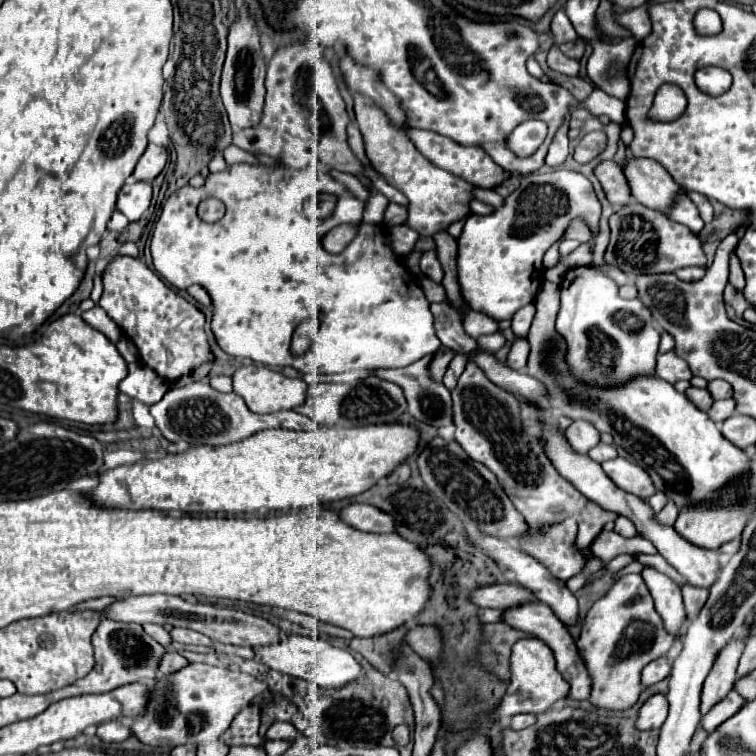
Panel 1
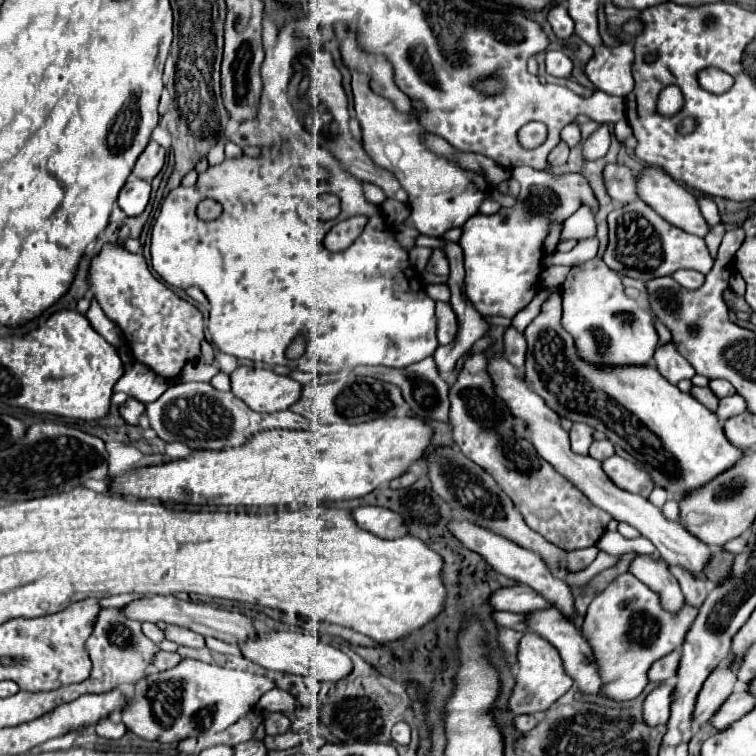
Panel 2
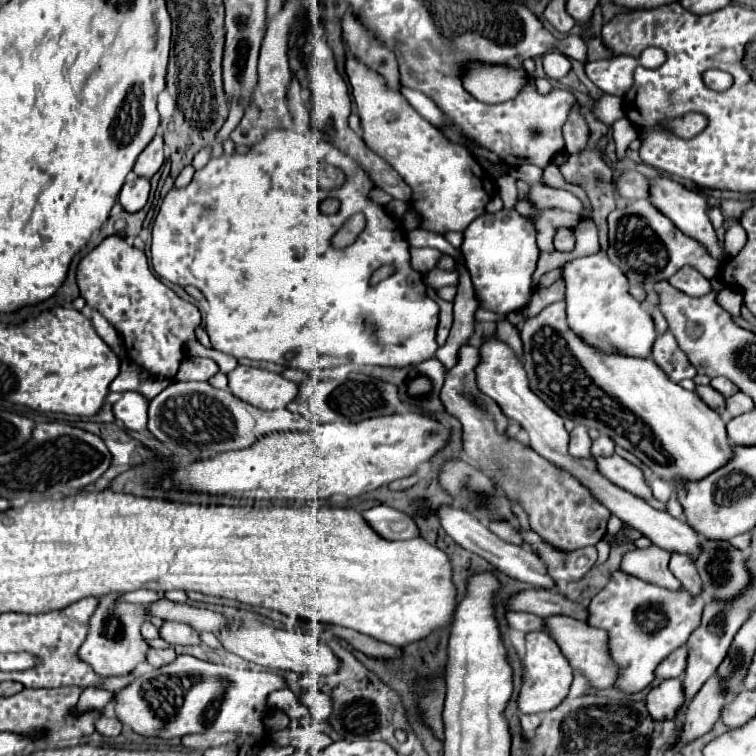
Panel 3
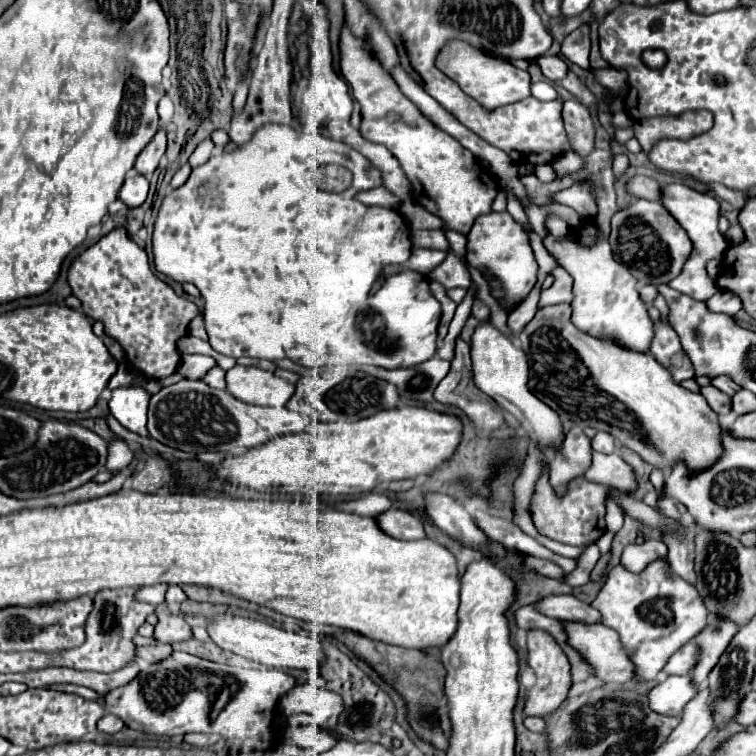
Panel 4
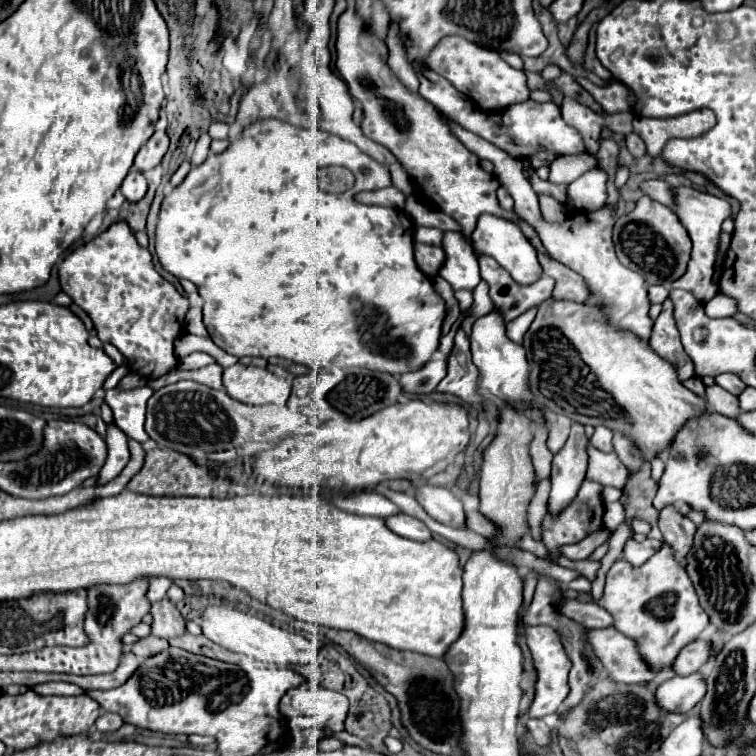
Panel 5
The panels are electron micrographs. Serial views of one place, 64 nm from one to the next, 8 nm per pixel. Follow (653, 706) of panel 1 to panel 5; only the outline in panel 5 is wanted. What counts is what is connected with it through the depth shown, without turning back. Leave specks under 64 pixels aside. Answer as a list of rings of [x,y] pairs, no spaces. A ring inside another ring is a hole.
[[[700,672],[688,676],[672,676],[656,688],[656,704],[668,712],[686,714],[706,694],[704,676]]]

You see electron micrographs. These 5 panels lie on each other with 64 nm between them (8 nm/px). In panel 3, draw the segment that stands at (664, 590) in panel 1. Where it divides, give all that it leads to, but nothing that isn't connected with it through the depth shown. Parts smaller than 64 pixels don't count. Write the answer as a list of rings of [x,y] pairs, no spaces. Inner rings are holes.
[[[652,544],[650,548],[644,548],[644,550],[636,548],[628,552],[622,560],[622,570],[636,578],[642,578],[646,582],[652,582],[656,586],[664,586],[666,590],[676,592],[680,590],[680,582],[668,570],[668,562],[670,562],[670,554]]]

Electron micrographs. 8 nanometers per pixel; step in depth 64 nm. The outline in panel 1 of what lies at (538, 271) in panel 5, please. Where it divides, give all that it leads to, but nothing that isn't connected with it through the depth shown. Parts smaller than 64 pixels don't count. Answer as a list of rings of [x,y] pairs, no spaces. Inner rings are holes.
[[[556,170],[546,174],[528,174],[522,178],[520,186],[504,198],[504,204],[496,208],[492,214],[476,216],[470,214],[466,218],[464,230],[458,238],[458,256],[456,256],[456,270],[458,270],[458,284],[462,298],[470,304],[472,310],[484,312],[494,320],[510,320],[516,310],[534,302],[536,292],[540,288],[542,278],[542,256],[544,252],[564,238],[572,220],[584,220],[592,232],[592,238],[598,234],[598,220],[600,220],[600,202],[594,194],[594,188],[588,178],[580,172],[570,170]]]

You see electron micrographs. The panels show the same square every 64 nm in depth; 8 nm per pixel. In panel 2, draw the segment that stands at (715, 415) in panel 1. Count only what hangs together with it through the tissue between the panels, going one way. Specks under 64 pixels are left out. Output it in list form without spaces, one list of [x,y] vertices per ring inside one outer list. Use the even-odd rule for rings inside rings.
[[[734,394],[734,396],[722,398],[722,400],[720,400],[720,406],[716,408],[714,414],[720,418],[720,422],[724,422],[724,420],[728,420],[728,418],[732,418],[732,416],[744,412],[744,410],[746,410],[746,402],[744,402],[744,398],[738,396],[738,394]]]

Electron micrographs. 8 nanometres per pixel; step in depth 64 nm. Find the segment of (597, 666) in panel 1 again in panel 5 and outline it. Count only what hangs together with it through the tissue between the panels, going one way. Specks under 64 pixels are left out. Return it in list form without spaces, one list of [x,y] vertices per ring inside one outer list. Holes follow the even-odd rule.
[[[666,544],[638,568],[628,566],[626,560],[618,560],[608,570],[604,596],[596,604],[612,614],[612,626],[636,642],[640,656],[648,666],[654,666],[656,672],[668,668],[676,654],[696,640],[710,622],[708,614],[700,608],[686,570],[674,560]]]

